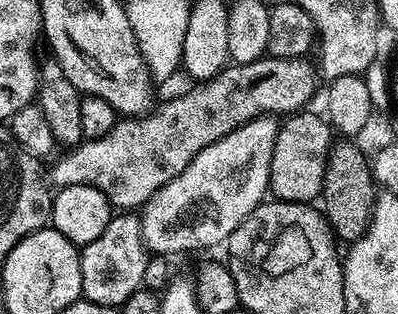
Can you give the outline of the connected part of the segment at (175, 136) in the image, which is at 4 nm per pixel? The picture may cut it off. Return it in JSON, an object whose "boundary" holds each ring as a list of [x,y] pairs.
{"boundary":[[[265,57],[263,59],[255,59],[249,63],[232,63],[231,65],[219,71],[213,79],[205,79],[199,85],[192,85],[185,95],[176,95],[173,99],[168,99],[164,104],[153,106],[151,110],[139,117],[124,117],[114,125],[114,129],[110,129],[110,133],[106,133],[106,137],[98,137],[81,142],[78,146],[64,153],[64,156],[57,161],[53,167],[50,167],[50,179],[57,188],[69,187],[70,185],[90,185],[94,189],[98,189],[102,193],[106,193],[106,197],[112,202],[113,208],[116,209],[140,209],[148,202],[150,197],[154,197],[154,193],[158,193],[158,189],[162,189],[162,185],[166,185],[170,181],[174,181],[174,177],[178,177],[178,173],[182,173],[182,169],[186,169],[186,165],[190,165],[190,161],[194,157],[198,157],[198,153],[202,153],[202,149],[206,149],[210,145],[214,145],[214,141],[218,141],[222,137],[226,137],[231,131],[240,127],[243,123],[248,123],[252,119],[261,117],[287,117],[301,109],[307,108],[308,103],[312,99],[312,94],[316,91],[316,75],[318,79],[318,71],[315,66],[308,64],[307,58],[299,59],[273,59]]]}

